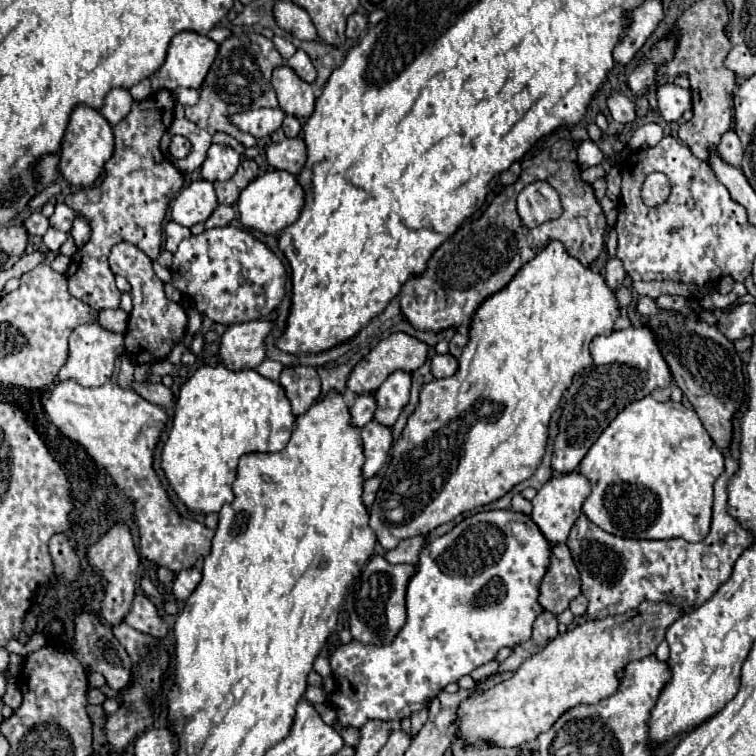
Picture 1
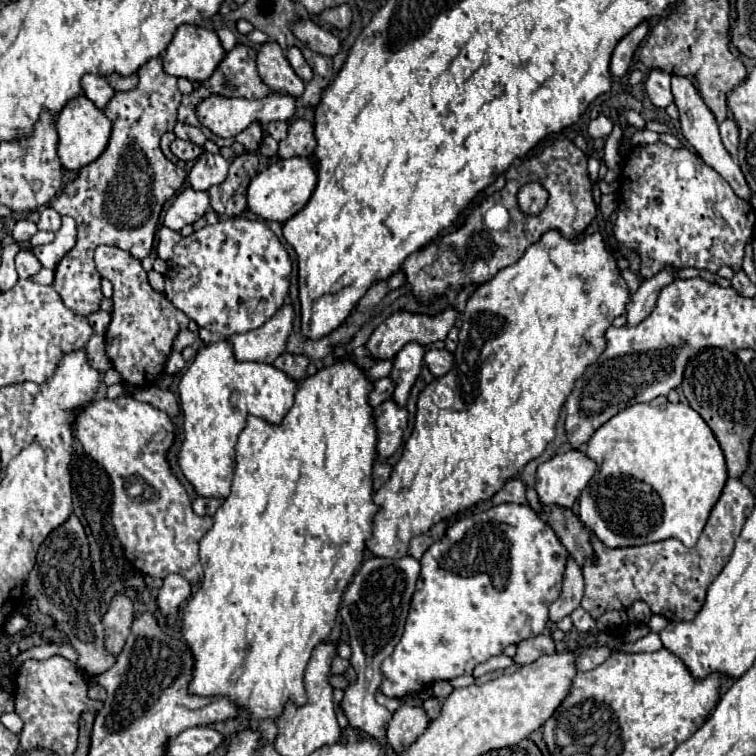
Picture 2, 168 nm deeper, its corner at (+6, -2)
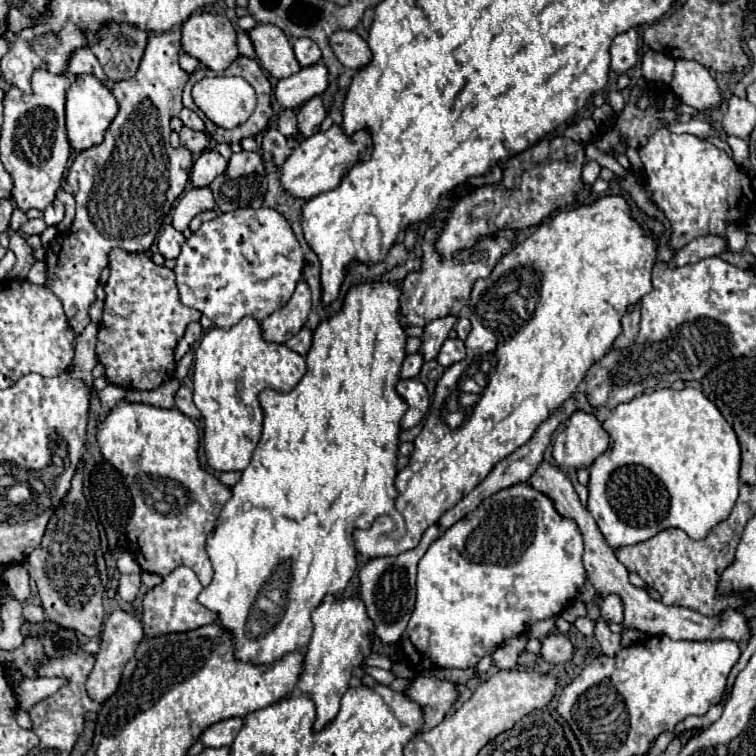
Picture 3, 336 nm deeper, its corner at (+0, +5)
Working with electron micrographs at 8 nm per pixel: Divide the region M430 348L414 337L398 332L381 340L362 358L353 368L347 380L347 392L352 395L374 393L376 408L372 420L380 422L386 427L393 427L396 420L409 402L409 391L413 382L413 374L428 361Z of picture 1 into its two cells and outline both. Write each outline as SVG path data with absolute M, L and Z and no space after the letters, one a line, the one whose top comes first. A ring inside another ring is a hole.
M402 332L391 334L387 339L381 340L377 345L374 345L367 356L355 365L346 383L347 392L349 394L350 391L353 392L353 396L376 393L376 390L393 372L402 371L415 374L428 361L430 352L430 348L424 342L420 342L414 337Z
M397 371L390 374L387 380L376 390L376 408L372 420L386 427L393 427L396 420L409 402L409 391L413 374Z

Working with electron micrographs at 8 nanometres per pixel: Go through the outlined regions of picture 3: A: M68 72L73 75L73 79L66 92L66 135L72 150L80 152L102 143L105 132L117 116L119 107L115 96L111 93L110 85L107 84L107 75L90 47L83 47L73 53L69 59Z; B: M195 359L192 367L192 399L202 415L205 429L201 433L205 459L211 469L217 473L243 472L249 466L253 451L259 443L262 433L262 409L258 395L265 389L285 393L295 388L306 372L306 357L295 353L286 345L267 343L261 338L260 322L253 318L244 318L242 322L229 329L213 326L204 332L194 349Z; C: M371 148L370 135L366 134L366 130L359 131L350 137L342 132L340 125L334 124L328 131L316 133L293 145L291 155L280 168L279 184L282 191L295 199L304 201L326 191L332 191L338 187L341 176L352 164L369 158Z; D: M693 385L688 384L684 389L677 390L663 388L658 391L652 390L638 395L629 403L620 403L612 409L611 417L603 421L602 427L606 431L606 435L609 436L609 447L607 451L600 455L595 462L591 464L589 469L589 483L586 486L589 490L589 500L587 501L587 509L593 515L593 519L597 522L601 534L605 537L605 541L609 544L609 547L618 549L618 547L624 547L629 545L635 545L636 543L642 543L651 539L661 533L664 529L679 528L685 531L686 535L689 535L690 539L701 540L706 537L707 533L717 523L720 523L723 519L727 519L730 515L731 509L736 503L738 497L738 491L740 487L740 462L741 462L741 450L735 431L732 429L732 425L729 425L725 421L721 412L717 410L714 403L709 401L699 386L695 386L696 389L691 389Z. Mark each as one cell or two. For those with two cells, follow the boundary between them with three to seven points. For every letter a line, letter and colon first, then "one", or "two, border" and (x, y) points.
A: two, border (73, 77), (79, 74), (94, 74), (106, 84)
B: one
C: one
D: one

